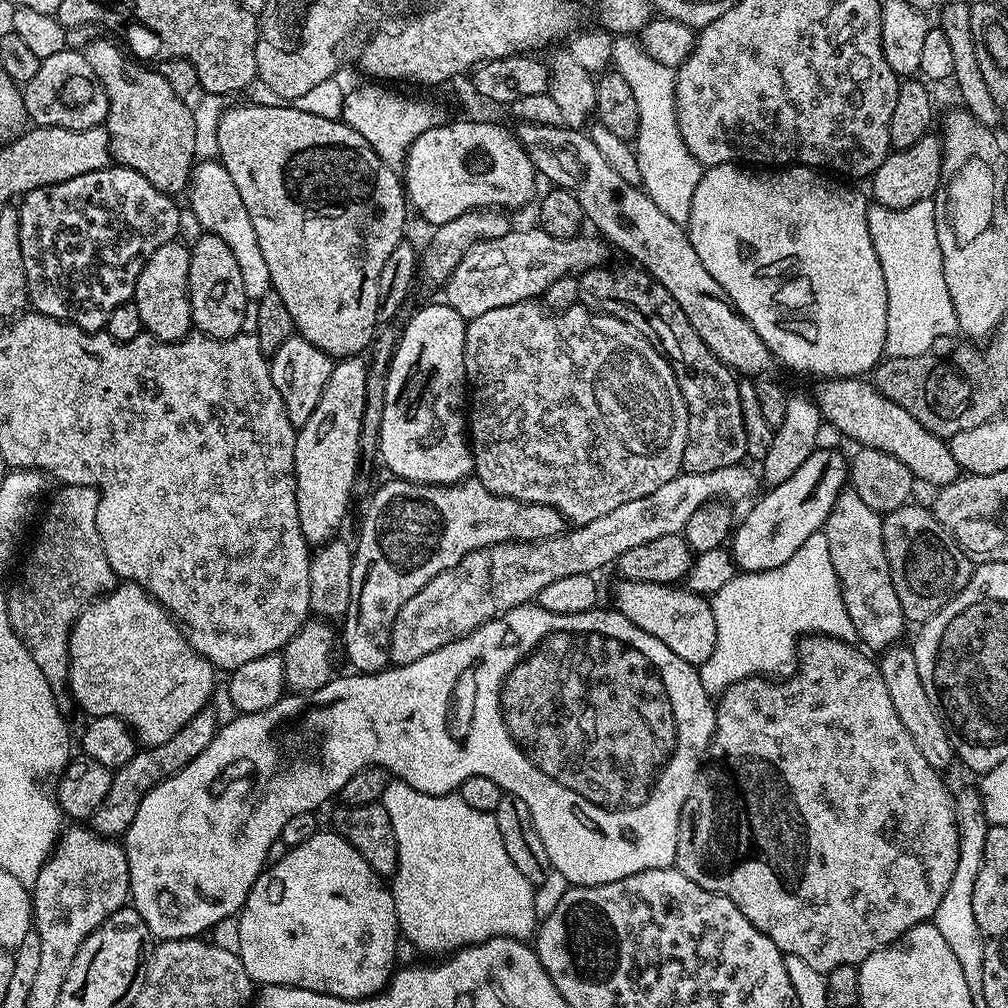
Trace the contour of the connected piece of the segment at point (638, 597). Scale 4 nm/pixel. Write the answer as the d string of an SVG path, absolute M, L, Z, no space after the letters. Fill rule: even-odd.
M621 579L616 588L615 611L620 612L638 630L646 630L646 634L654 634L658 642L670 646L678 658L694 665L702 665L706 658L714 652L716 645L716 627L712 605L703 596L688 591L684 586L671 584L655 584L654 582L634 582Z

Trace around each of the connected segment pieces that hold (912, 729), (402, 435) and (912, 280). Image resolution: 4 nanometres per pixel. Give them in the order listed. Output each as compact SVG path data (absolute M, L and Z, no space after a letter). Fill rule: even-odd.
M897 642L892 647L883 649L878 656L878 667L882 682L894 701L898 719L902 721L902 726L906 726L910 738L914 738L918 754L922 754L922 758L926 758L930 767L937 770L945 770L944 768L954 764L956 752L952 749L952 743L940 715L936 712L936 707L930 702L926 686L922 686L922 678L918 678L918 662L914 662L911 647L907 643L904 645L904 642Z
M437 302L437 304L428 304L425 308L420 308L412 317L408 320L408 325L405 326L404 332L399 333L396 341L396 353L392 356L392 364L388 367L388 381L386 382L386 390L384 391L384 409L382 410L382 426L380 427L380 446L378 449L379 459L384 459L384 464L389 468L393 477L409 480L415 484L457 484L459 480L469 479L473 475L474 465L472 463L472 450L470 447L470 436L466 431L466 377L464 375L464 329L466 327L466 321L458 314L458 310L454 310L450 305L443 302Z
M932 200L914 202L902 210L887 208L875 202L868 205L868 229L874 242L874 254L882 266L882 278L886 278L886 346L885 353L894 358L927 356L939 340L960 332L958 318L954 314L954 302L950 302L950 290L946 290L946 278L942 275L942 250L938 246L938 208Z

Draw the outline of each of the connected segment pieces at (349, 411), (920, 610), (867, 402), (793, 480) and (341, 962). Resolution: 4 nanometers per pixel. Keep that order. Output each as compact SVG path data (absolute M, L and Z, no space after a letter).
M346 356L337 359L332 366L330 382L326 382L326 390L322 390L322 398L318 398L318 406L314 406L314 414L296 433L294 446L294 474L296 475L296 497L298 498L298 522L302 526L302 534L309 545L327 544L337 535L340 523L348 512L348 503L354 500L354 489L358 479L356 471L360 468L360 431L362 430L362 414L366 410L366 378L368 365L360 356Z
M917 502L903 504L898 510L883 517L882 538L886 562L890 562L890 578L902 602L905 621L919 626L942 610L968 585L972 576L973 561L956 539L938 522L931 507Z
M855 376L821 379L814 393L821 417L836 426L844 438L849 441L852 439L853 445L882 450L898 458L898 462L902 462L902 466L906 466L906 470L910 470L917 481L925 480L928 484L936 484L935 486L953 484L962 470L954 460L954 454L948 449L948 440L943 436L930 434L930 430L926 430L926 426L922 426L922 422L918 422L914 414L902 410L898 402L892 402L882 395L875 383L868 381L867 384L866 381L867 379Z
M817 448L794 474L790 474L790 478L786 478L786 482L773 485L766 496L759 497L761 500L756 508L768 516L768 560L759 563L759 570L772 570L784 564L810 534L823 529L838 494L850 480L850 464L842 453L834 448Z
M317 830L310 838L306 838L306 842L291 845L285 857L278 862L268 864L254 882L246 902L238 913L239 958L248 977L257 985L284 984L288 988L314 990L318 994L326 994L343 1000L360 1000L364 996L375 996L376 993L384 991L397 967L396 940L398 941L398 929L394 914L394 898L385 877L379 876L370 866L370 862L366 862L366 858L362 858L362 854L358 854L358 850L354 846L350 846L350 842L346 842L346 838L342 838L335 830L327 831Z

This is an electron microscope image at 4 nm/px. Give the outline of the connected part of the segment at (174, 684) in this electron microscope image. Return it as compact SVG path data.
M131 582L117 583L111 592L81 608L80 615L77 616L76 623L72 626L72 632L68 635L67 687L70 692L72 688L72 696L76 699L77 706L85 712L85 717L88 718L93 716L117 716L119 720L124 720L131 728L132 735L144 748L153 748L162 742L170 742L170 738L174 738L174 734L178 734L182 730L182 726L186 726L186 722L190 722L190 718L194 718L194 714L198 714L198 710L209 707L211 700L208 699L211 698L212 687L216 684L215 675L217 676L217 673L214 671L212 663L206 658L202 658L202 654L198 654L192 649L185 629L173 620L172 613L163 608L145 588Z

